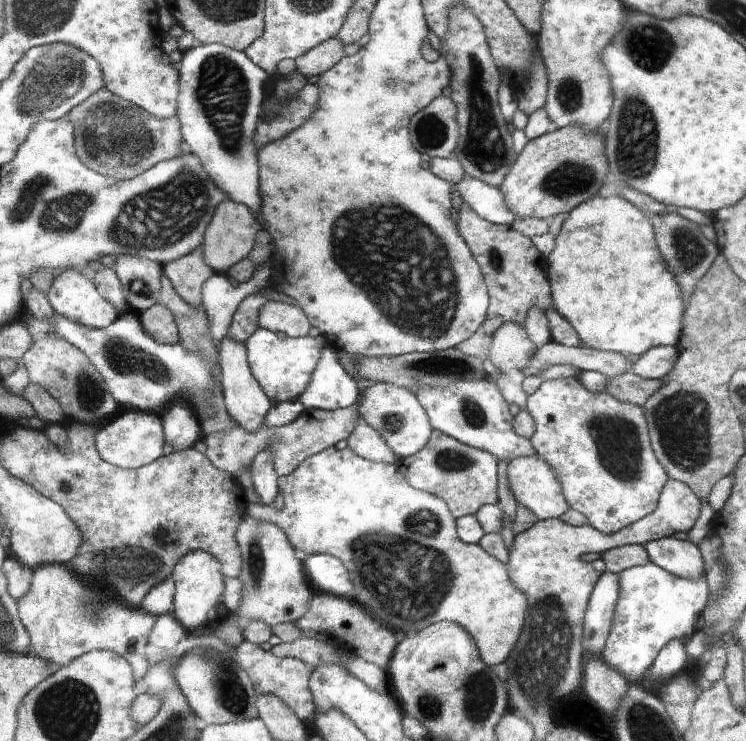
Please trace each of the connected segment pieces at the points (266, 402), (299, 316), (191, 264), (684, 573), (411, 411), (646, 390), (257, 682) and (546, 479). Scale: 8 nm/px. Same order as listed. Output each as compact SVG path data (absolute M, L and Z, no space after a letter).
M226 335L217 348L221 385L227 411L240 428L248 432L254 432L265 424L265 420L274 406L272 400L264 393L264 390L250 371L245 343Z
M266 301L260 309L258 323L262 328L288 337L306 337L312 327L298 305L280 301Z
M200 245L198 248L195 248L192 252L189 252L186 256L182 258L164 263L163 274L166 275L175 288L178 290L178 293L188 304L195 305L199 307L203 304L202 299L202 288L203 284L207 282L216 272L206 263L203 259L203 246Z
M666 537L644 546L650 553L650 562L677 577L697 581L707 574L706 562L697 545L689 540Z
M372 383L370 386L360 387L360 392L361 418L384 437L400 460L423 450L430 440L434 426L431 424L427 409L423 407L415 393L392 383Z
M627 372L617 377L608 377L604 391L608 391L618 400L642 407L662 385L662 379L643 379L632 372Z
M246 638L236 648L233 659L246 671L258 693L274 695L283 700L304 724L314 721L315 701L310 689L314 669L312 665L294 657L277 657L272 651L264 651L260 645L251 643Z
M539 453L511 460L506 463L506 470L513 495L519 504L529 508L539 520L558 519L571 508L563 495L563 484L556 476L555 469L548 464L547 460L541 459Z

